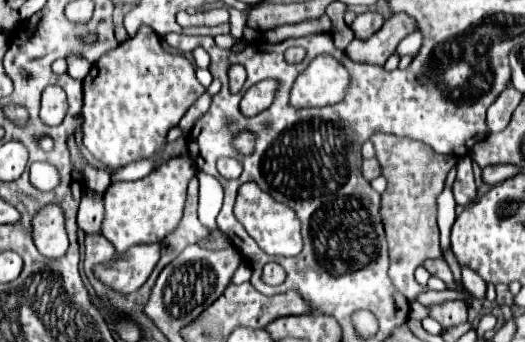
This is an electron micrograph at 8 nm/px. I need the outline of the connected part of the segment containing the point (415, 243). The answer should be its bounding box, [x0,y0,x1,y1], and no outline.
[370,134,454,300]

